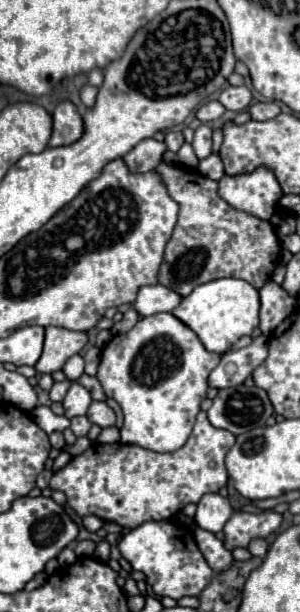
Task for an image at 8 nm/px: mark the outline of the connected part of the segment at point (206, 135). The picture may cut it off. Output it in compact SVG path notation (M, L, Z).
M201 125L197 131L195 131L195 137L193 137L193 149L195 149L195 155L199 159L205 159L211 155L211 129L207 125Z

